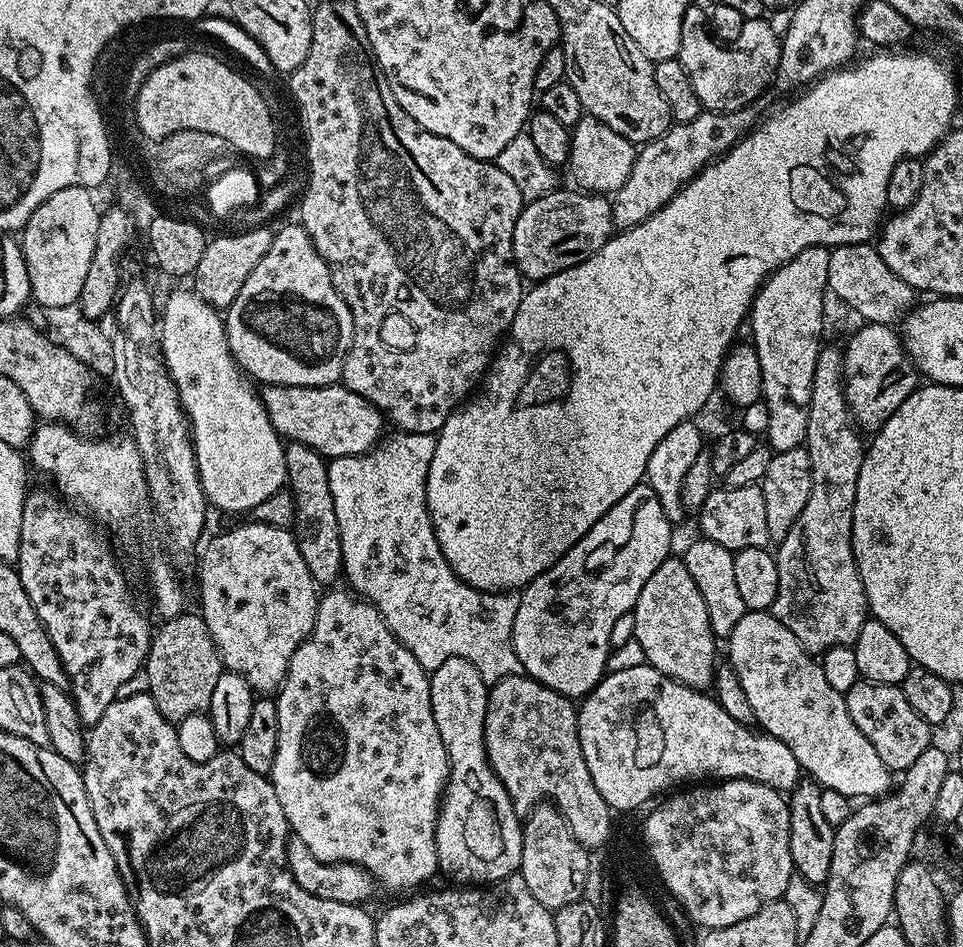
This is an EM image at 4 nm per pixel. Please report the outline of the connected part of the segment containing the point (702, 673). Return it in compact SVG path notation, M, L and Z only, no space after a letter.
M669 558L646 578L646 586L642 586L642 594L638 594L638 602L634 609L635 640L641 644L645 652L645 661L662 673L663 676L674 678L691 688L708 690L712 687L712 679L716 676L718 659L716 660L716 644L718 638L712 633L710 614L706 614L706 602L702 602L702 594L690 578L690 570L686 570L683 559Z

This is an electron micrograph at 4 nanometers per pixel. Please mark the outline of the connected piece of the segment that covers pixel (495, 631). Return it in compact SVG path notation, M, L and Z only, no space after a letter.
M397 431L396 436L389 435L381 439L376 447L360 456L338 456L329 463L328 481L330 482L330 494L334 498L334 514L338 520L338 530L340 531L340 545L342 546L342 558L344 559L343 579L350 585L351 591L356 595L364 597L371 602L375 608L382 614L386 626L418 658L418 666L422 666L424 671L432 673L435 668L442 666L450 658L466 658L482 674L484 683L491 686L507 676L521 675L522 669L518 662L518 654L514 654L512 645L512 631L514 630L514 614L518 614L519 595L515 591L510 592L483 592L466 582L462 582L455 574L454 570L442 554L438 546L436 531L432 525L432 519L428 513L428 503L426 502L426 478L430 470L430 462L434 459L434 446L436 445L436 436L433 434L418 434L417 432Z

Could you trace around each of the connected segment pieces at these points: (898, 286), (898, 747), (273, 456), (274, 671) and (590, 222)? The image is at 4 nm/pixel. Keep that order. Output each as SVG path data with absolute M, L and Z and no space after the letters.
M871 243L843 244L830 250L828 265L828 289L836 292L845 307L852 308L865 323L891 324L899 323L915 305L916 291L906 282L903 282L886 262L882 261L879 249Z
M861 678L844 693L844 701L854 726L858 726L858 730L870 738L870 746L874 746L878 758L882 758L893 774L905 773L933 743L933 729L922 718L918 718L910 702L906 702L906 694L899 684L872 684Z
M191 287L180 288L177 292L172 292L168 296L168 301L162 304L162 319L158 324L158 335L160 337L160 351L164 358L164 365L168 368L170 378L180 395L180 404L184 407L185 414L188 415L188 423L192 433L192 449L196 455L196 465L198 466L198 478L204 491L209 505L213 509L221 508L224 512L244 512L251 513L252 509L257 508L266 498L270 498L275 492L281 491L285 487L286 477L284 475L284 445L285 441L274 430L270 418L264 409L264 401L259 391L255 392L253 381L242 371L232 352L228 348L228 335L224 332L224 316L217 309L208 304L201 298L199 292Z
M247 523L203 545L199 611L220 652L221 665L242 674L253 693L272 694L283 684L294 650L312 633L318 585L289 529Z
M583 190L548 192L542 198L529 200L520 211L518 222L514 226L512 239L512 258L521 277L528 282L539 282L566 270L570 266L578 266L586 258L590 258L610 237L614 235L612 223L612 202L607 195L593 194Z

